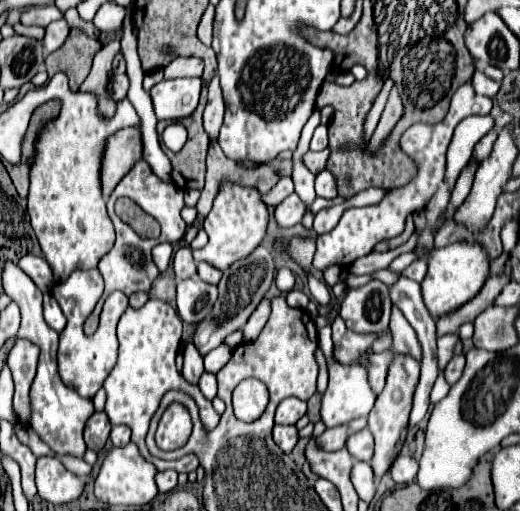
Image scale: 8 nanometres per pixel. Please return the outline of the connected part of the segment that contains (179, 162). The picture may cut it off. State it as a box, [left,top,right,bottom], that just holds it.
[161,130,208,190]

